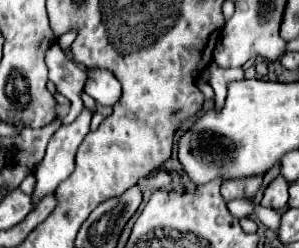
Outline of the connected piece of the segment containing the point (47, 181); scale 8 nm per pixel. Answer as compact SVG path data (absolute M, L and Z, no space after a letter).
M83 108L83 112L77 116L75 122L61 126L49 140L47 154L41 162L41 168L37 168L35 178L37 186L33 192L33 204L39 202L41 196L55 192L55 188L71 176L75 170L75 154L79 144L89 132L89 122L91 122L91 112Z

